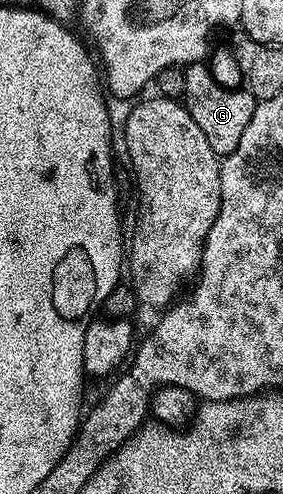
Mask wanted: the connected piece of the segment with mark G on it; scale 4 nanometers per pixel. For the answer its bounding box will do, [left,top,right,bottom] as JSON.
[183,63,258,159]

